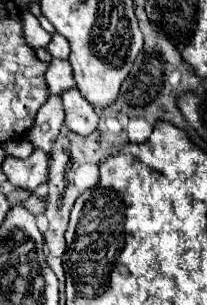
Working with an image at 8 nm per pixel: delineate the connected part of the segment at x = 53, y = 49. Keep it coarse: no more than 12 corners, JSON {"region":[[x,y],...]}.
{"region":[[54,33],[46,51],[52,59],[68,59],[70,45]]}

